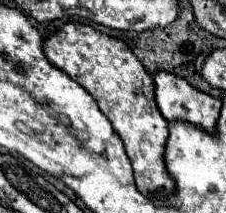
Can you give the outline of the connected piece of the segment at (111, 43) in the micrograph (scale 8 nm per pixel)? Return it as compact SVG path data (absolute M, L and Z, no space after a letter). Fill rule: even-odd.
M67 22L43 42L47 60L79 82L99 104L99 110L109 118L111 126L125 144L133 164L135 182L145 196L167 196L175 190L175 182L165 170L163 152L167 140L167 122L157 110L153 98L153 78L135 58L131 48L113 36L97 32L89 24ZM159 192L159 194L153 194Z

